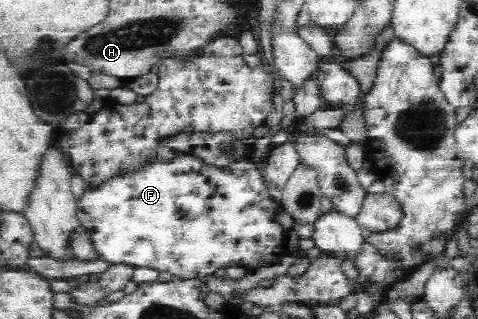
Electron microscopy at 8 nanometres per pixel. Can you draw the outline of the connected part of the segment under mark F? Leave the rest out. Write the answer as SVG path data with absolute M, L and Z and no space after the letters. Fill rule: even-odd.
M247 142L242 144L241 157L236 159L236 162L231 162L227 167L219 167L207 162L204 162L200 157L191 155L185 151L179 151L172 156L172 160L163 160L162 156L158 154L151 155L145 163L138 165L130 165L120 169L114 173L114 176L109 176L106 180L99 183L90 183L89 186L75 199L76 212L79 223L86 229L89 236L89 241L93 250L93 255L96 259L105 260L111 265L128 265L129 267L138 268L154 268L159 272L168 272L174 275L177 279L202 279L210 272L216 272L221 267L229 266L243 266L245 268L252 268L253 271L260 270L260 268L268 268L278 264L283 255L289 253L288 243L286 243L287 230L280 224L276 215L281 210L279 201L272 200L270 195L266 192L260 175L257 173L256 167L248 157ZM196 198L204 200L204 208L195 219L186 219L184 210L182 210L182 202L184 206L188 204L188 200L192 200L196 204Z

